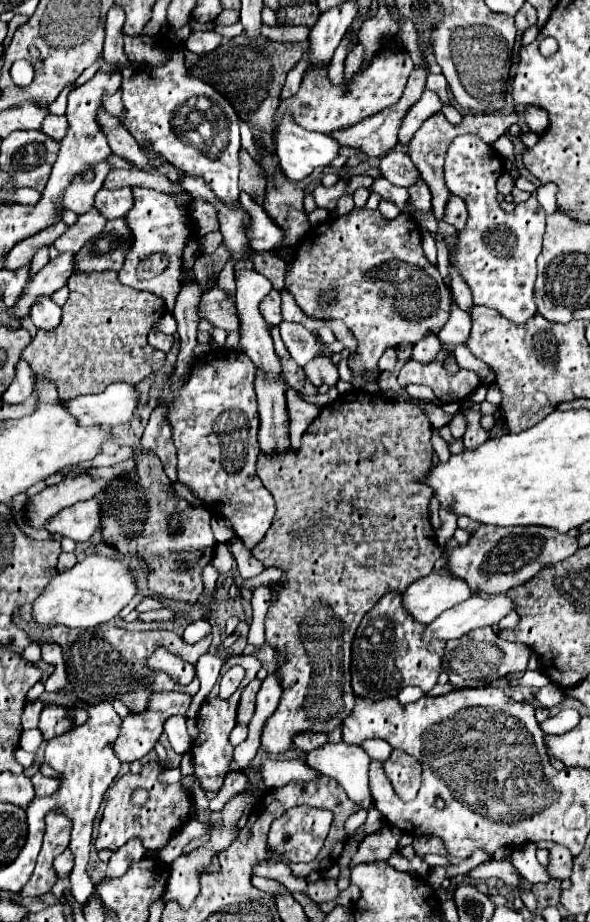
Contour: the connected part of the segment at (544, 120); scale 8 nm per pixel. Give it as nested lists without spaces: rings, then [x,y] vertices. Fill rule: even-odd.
[[[526,106],[524,110],[524,120],[528,124],[528,128],[536,134],[542,134],[548,128],[548,114],[542,108],[536,106]]]

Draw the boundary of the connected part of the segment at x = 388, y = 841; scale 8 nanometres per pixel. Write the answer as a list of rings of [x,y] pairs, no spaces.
[[[384,824],[378,832],[374,832],[372,836],[368,836],[352,862],[376,862],[376,860],[388,860],[396,848],[398,848],[398,840],[402,838],[402,830],[394,828],[392,824]]]

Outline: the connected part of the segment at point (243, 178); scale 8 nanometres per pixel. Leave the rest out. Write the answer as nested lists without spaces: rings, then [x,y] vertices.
[[[246,150],[240,152],[240,190],[246,192],[256,204],[264,204],[266,178],[264,170],[250,158]]]

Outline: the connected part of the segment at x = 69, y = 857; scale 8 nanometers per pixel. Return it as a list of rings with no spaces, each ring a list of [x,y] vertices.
[[[66,848],[66,850],[54,860],[54,870],[56,870],[56,874],[58,874],[60,878],[66,878],[66,876],[70,874],[72,866],[74,866],[74,854]]]

